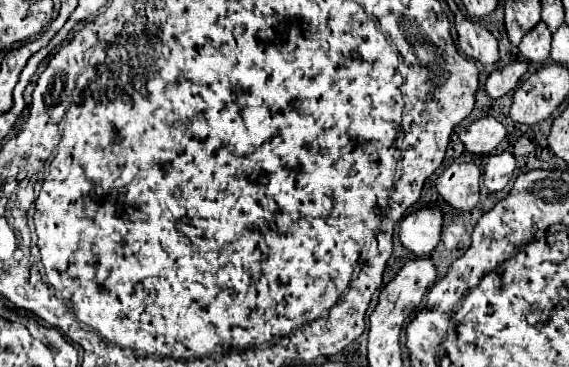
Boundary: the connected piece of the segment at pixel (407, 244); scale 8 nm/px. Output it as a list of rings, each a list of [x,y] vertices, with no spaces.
[[[435,207],[419,209],[407,215],[399,225],[399,241],[403,249],[415,257],[429,257],[439,243],[443,213]]]

